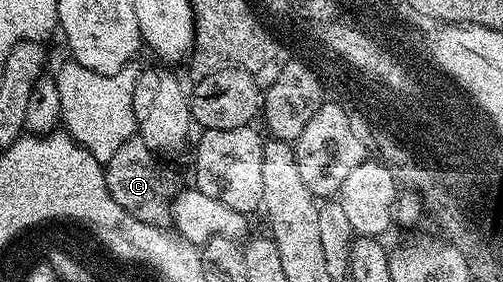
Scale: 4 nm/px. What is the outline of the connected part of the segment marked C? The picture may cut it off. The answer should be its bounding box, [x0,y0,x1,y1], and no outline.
[103,135,175,226]

